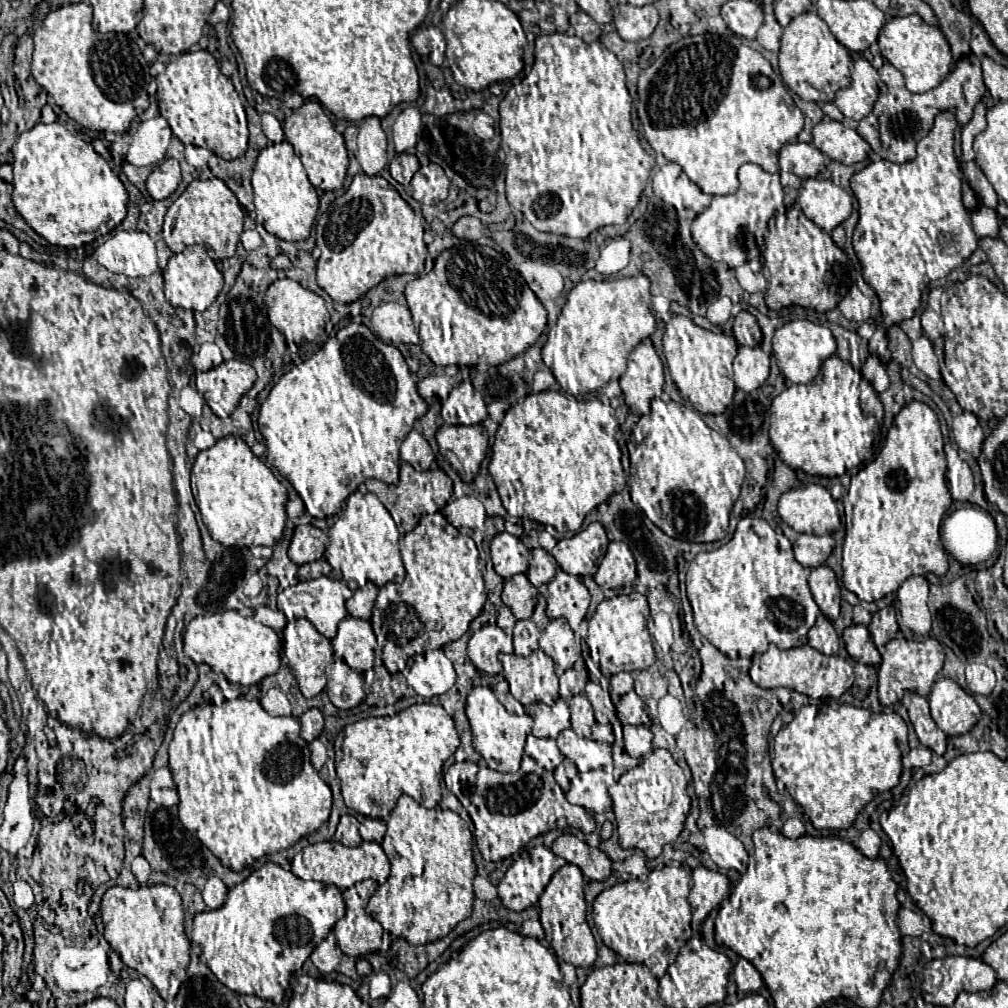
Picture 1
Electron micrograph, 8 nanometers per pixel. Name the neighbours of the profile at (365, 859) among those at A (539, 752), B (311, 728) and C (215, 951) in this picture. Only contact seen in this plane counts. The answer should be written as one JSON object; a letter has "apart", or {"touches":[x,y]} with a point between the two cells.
{"A":"apart","B":"apart","C":{"touches":[315,881]}}

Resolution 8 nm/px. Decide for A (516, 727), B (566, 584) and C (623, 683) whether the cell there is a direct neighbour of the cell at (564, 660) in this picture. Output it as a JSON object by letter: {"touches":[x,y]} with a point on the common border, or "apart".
{"A":"apart","B":{"touches":[566,620]},"C":"apart"}

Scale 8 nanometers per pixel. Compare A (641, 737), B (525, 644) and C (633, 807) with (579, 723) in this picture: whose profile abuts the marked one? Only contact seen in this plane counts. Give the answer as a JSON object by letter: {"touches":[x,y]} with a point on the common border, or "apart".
{"A":"apart","B":"apart","C":"apart"}

